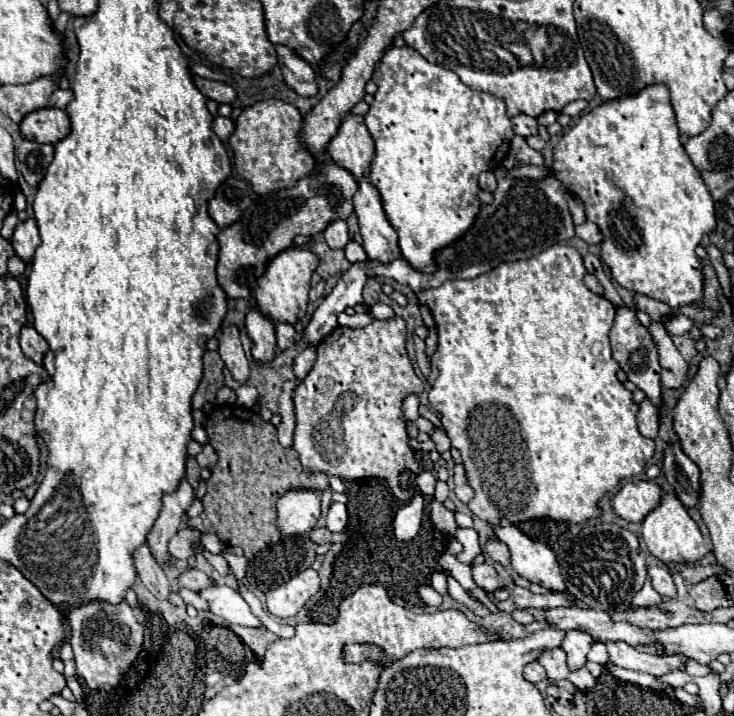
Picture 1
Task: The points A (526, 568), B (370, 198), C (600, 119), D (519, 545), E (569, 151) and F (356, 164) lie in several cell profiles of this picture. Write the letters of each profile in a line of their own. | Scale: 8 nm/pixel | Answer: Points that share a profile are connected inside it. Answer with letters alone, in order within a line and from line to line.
A D
B
C E
F

